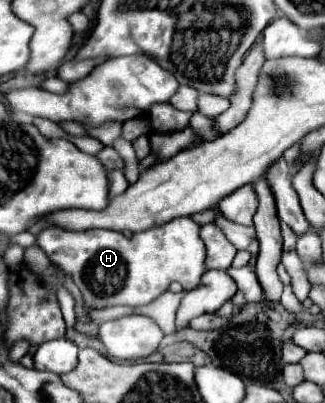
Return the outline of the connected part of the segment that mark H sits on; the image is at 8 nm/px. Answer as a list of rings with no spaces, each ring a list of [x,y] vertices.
[[[190,217],[172,219],[160,227],[134,233],[132,237],[106,229],[64,231],[58,227],[46,227],[38,233],[38,247],[52,263],[72,277],[86,307],[140,307],[168,291],[172,281],[178,281],[184,289],[194,289],[200,283],[200,277],[206,273],[206,249],[198,231],[200,225]]]

